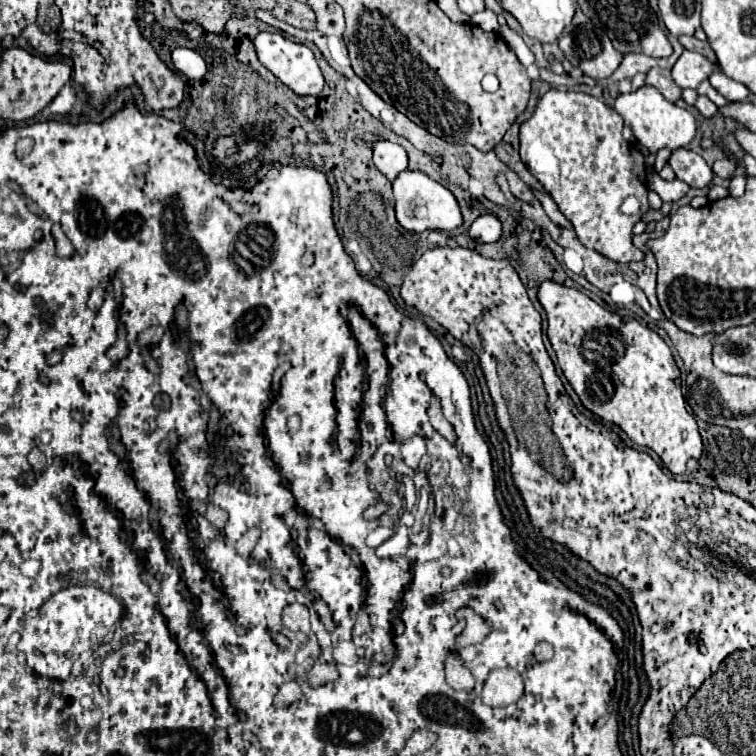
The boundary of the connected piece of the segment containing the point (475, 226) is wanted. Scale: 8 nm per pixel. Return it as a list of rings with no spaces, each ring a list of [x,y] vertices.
[[[490,213],[488,215],[480,215],[472,223],[468,235],[476,243],[496,243],[502,237],[502,223],[500,223],[500,219],[496,215],[490,215]]]

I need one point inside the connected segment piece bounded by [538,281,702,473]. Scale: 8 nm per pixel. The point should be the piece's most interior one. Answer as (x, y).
(623, 372)

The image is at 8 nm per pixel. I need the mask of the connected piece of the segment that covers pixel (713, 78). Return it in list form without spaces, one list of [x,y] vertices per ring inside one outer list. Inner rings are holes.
[[[714,71],[714,73],[710,75],[710,85],[712,85],[722,97],[726,97],[728,101],[746,101],[746,97],[748,97],[748,93],[750,93],[750,91],[746,89],[746,85],[742,85],[742,83],[730,79],[730,77],[726,77],[722,71]]]

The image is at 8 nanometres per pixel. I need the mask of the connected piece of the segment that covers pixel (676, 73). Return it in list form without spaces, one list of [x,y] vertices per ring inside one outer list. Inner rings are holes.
[[[686,51],[678,57],[676,65],[672,67],[672,79],[676,81],[678,87],[692,87],[696,89],[700,85],[702,79],[708,79],[708,75],[718,69],[718,65],[714,67],[708,59],[704,59],[704,55],[696,53],[696,51]]]

